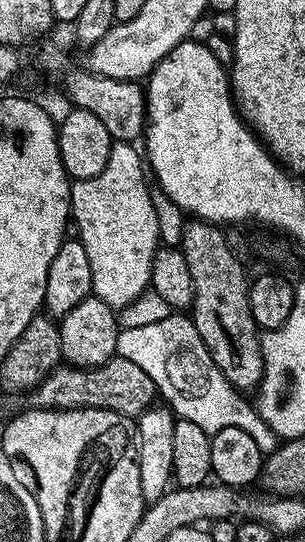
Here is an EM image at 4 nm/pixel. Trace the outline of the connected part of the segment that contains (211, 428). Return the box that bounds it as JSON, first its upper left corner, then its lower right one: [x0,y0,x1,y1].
[116,312,278,456]

